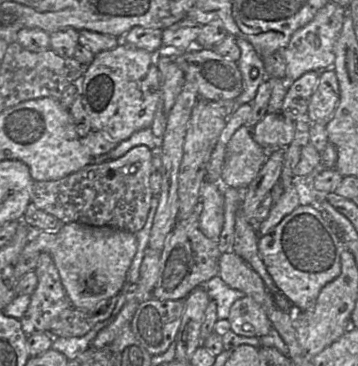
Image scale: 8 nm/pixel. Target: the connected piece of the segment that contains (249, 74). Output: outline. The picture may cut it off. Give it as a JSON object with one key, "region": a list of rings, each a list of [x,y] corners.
{"region":[[[235,38],[241,54],[237,66],[242,75],[242,92],[234,99],[234,111],[241,105],[253,102],[258,87],[268,79],[264,63],[251,43],[243,38]]]}

